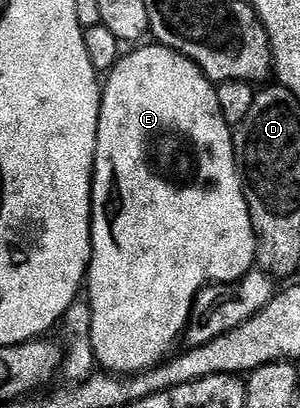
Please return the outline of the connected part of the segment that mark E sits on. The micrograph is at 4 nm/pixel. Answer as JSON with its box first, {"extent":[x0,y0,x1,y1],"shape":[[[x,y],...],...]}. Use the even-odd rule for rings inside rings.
{"extent":[86,45,256,375],"shape":[[[159,45],[144,46],[129,50],[132,51],[129,55],[128,52],[121,54],[114,69],[107,72],[103,80],[96,134],[96,166],[92,168],[92,260],[86,280],[86,307],[90,312],[86,319],[86,338],[92,344],[92,358],[99,370],[114,375],[136,375],[164,362],[173,350],[171,347],[181,342],[196,294],[213,283],[233,283],[253,270],[256,263],[256,234],[246,205],[242,172],[236,165],[233,128],[222,117],[222,109],[218,109],[217,84],[206,78],[204,70],[182,53]]]}

